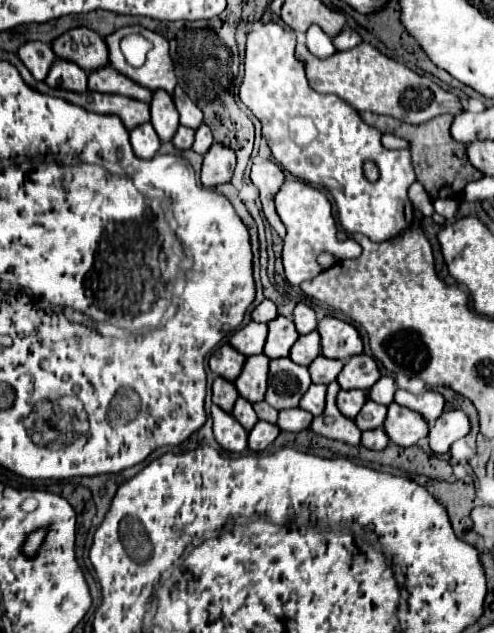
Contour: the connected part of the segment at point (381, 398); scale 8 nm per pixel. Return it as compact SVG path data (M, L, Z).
M385 375L381 377L371 389L369 389L369 397L375 401L375 403L381 403L381 405L389 405L393 401L393 395L395 395L395 381L393 377Z

